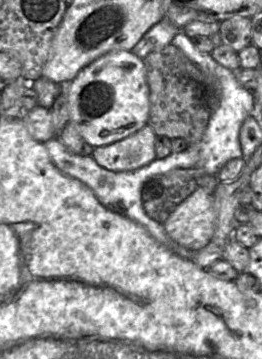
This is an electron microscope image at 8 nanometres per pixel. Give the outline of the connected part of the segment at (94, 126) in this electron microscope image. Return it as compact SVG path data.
M117 50L99 57L65 87L69 122L93 148L123 140L148 123L150 90L146 68L143 59L131 51Z

